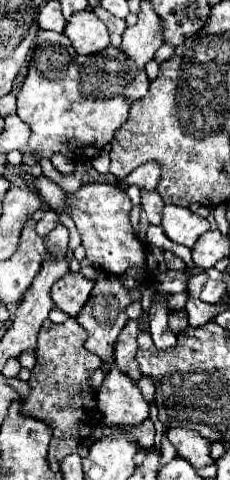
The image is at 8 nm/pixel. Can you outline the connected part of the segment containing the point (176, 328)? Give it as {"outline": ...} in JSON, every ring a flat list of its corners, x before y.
{"outline":[[170,311,170,329,174,333,184,331,186,325,188,325,188,319,186,319,186,313,184,311]]}

